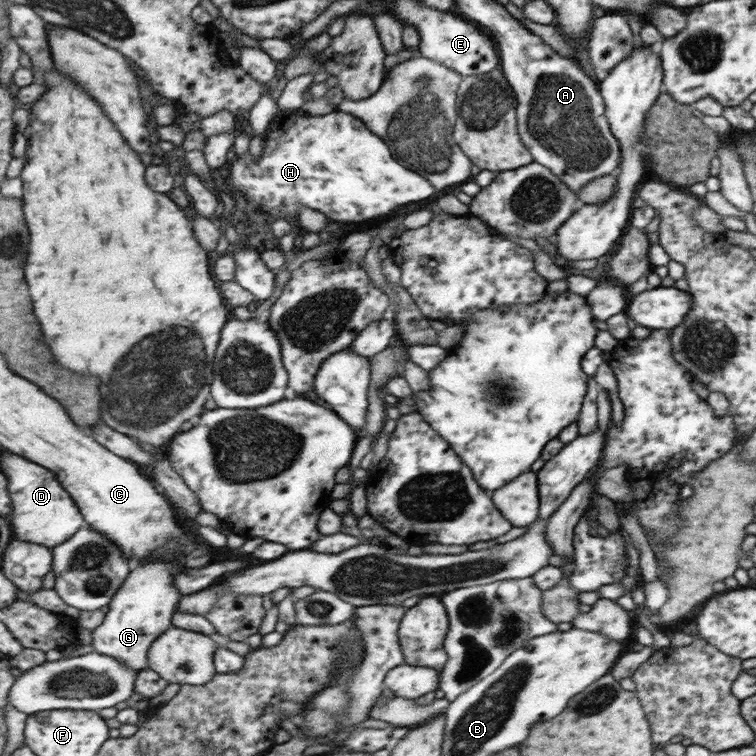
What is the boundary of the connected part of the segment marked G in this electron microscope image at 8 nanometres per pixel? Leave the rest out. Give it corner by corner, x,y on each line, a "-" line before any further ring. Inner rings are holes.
151,558
135,564
120,592
111,601
103,624
93,631
92,646
97,652
107,654
141,672
149,667
151,645
173,625
173,616
181,595
175,586
179,566

